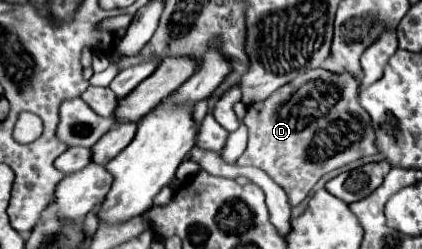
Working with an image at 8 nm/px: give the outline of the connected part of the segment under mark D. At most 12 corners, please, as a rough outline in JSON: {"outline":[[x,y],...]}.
{"outline":[[316,68],[248,106],[238,166],[298,206],[378,154],[360,80]]}

